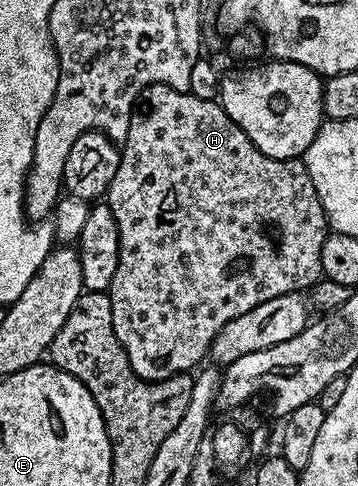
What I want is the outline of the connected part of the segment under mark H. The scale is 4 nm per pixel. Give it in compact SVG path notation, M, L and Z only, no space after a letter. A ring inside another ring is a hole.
M149 86L139 94L138 101L134 103L128 136L126 141L121 143L120 149L120 168L116 168L116 176L112 176L112 184L104 195L105 205L109 206L112 216L116 216L116 228L120 236L116 276L112 276L108 293L112 304L112 328L116 332L116 340L120 340L136 376L146 382L159 382L173 374L193 371L199 365L197 362L209 355L212 340L216 340L220 328L224 328L228 320L236 320L236 316L252 312L252 308L264 304L264 300L309 291L314 283L323 277L320 252L324 248L328 223L324 208L320 204L320 196L316 196L316 184L312 184L312 176L308 176L305 161L264 156L264 152L260 152L260 148L256 148L252 140L248 140L248 136L236 125L232 116L224 112L221 101L201 99L185 90L174 90L170 86Z

